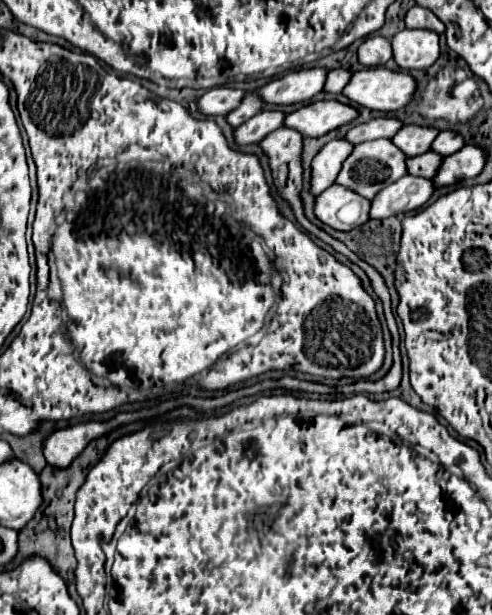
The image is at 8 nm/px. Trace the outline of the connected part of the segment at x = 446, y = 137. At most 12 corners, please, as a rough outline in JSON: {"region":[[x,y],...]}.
{"region":[[440,131],[434,149],[448,157],[464,147],[456,131]]}

